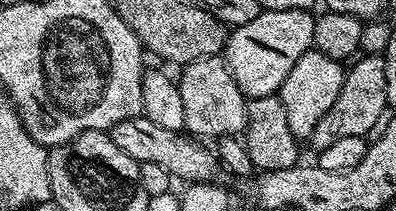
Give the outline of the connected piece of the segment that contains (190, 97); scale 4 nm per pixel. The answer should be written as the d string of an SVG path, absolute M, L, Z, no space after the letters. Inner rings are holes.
M219 55L201 57L186 64L177 75L181 105L185 108L185 128L192 136L238 136L247 130L247 99L233 73Z

